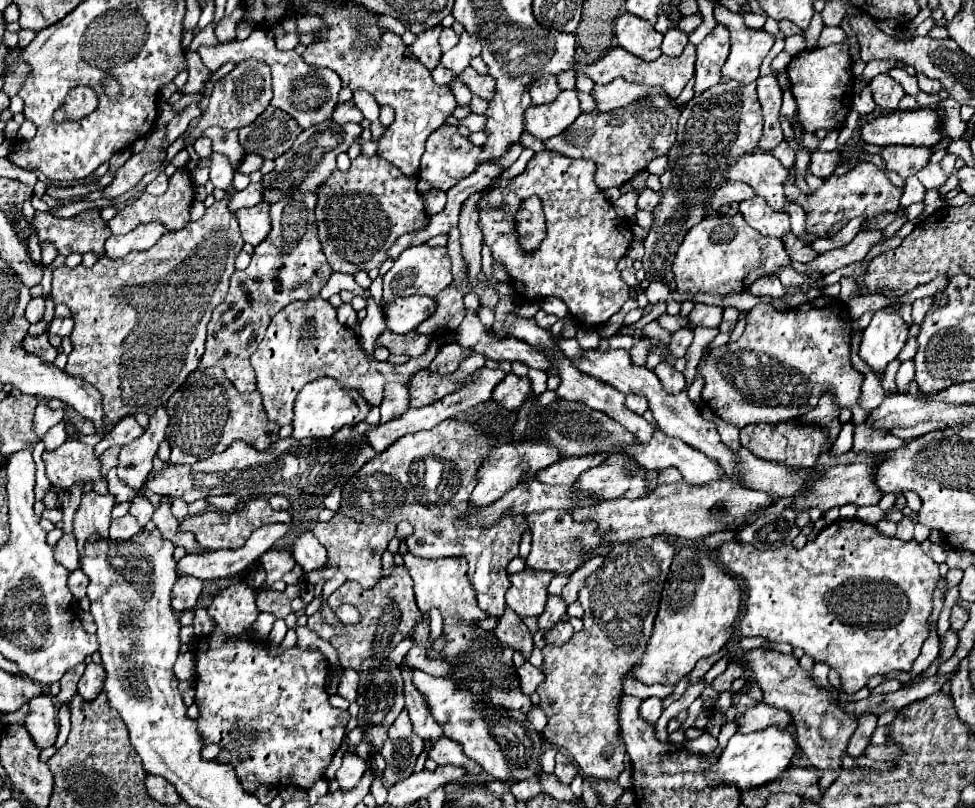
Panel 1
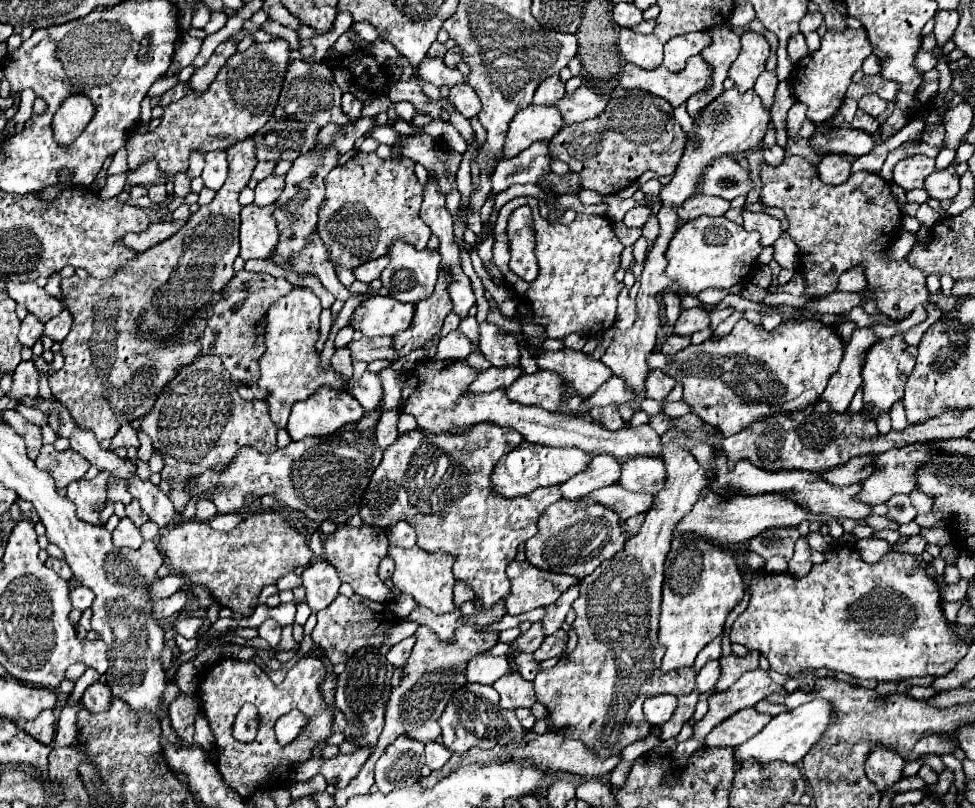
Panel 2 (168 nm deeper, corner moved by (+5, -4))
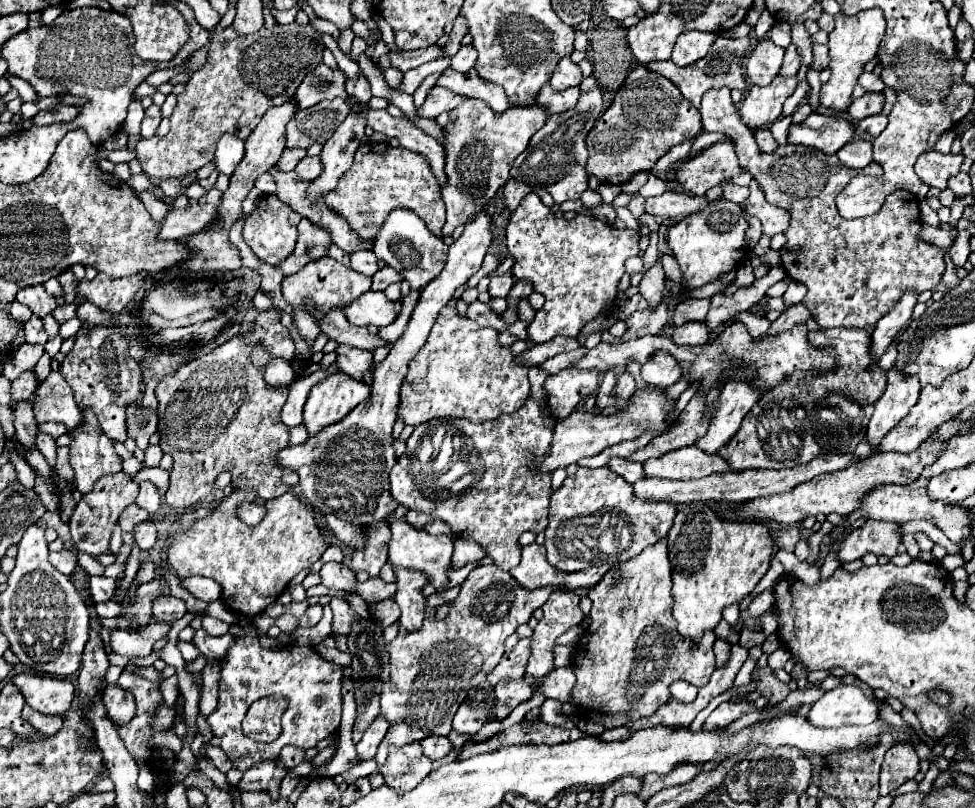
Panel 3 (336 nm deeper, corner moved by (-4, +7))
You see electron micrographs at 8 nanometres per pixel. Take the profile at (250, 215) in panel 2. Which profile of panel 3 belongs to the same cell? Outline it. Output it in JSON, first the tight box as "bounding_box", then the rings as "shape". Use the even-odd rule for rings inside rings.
{"bounding_box":[244,195,300,265],"shape":[[[266,195],[260,199],[260,205],[254,209],[244,223],[244,241],[254,251],[254,255],[270,265],[282,263],[296,245],[296,227],[300,223],[300,215],[294,213],[288,205],[284,205],[276,195]]]}

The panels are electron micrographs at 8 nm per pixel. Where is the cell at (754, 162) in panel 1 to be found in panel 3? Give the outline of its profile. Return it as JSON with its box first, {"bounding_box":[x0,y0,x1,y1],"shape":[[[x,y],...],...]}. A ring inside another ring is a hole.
{"bounding_box":[672,141,744,195],"shape":[[[722,141],[704,149],[690,161],[678,163],[672,173],[686,193],[704,195],[710,187],[744,173],[744,169],[736,159],[734,145],[730,141]]]}

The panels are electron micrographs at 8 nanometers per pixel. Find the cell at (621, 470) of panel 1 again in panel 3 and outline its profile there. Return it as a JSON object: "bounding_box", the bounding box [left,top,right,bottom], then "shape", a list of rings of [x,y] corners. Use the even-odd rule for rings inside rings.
{"bounding_box":[644,445,734,479],"shape":[[[690,445],[690,447],[670,451],[664,457],[646,461],[644,471],[646,471],[646,477],[700,479],[712,473],[730,473],[734,469],[720,455],[704,453],[696,449],[696,445]]]}

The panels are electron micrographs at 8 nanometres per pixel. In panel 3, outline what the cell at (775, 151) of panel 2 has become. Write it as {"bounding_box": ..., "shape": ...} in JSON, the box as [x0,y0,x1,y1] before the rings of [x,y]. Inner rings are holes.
{"bounding_box":[754,129,778,153],"shape":[[[758,129],[758,131],[754,131],[754,135],[756,135],[756,143],[760,145],[760,149],[764,153],[772,153],[776,149],[778,143],[774,141],[774,137],[772,137],[772,133],[768,129]]]}

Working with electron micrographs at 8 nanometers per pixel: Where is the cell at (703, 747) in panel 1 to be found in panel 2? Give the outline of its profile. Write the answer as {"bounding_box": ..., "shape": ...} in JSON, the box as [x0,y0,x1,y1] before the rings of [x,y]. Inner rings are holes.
{"bounding_box":[705,708,771,746],"shape":[[[745,708],[729,716],[729,720],[715,726],[705,738],[707,746],[737,746],[761,732],[761,728],[771,720],[769,714],[757,712],[755,708]]]}

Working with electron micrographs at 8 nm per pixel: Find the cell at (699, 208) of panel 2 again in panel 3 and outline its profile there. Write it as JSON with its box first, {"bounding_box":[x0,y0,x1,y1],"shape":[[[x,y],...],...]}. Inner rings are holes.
{"bounding_box":[644,193,708,217],"shape":[[[662,193],[658,197],[650,197],[644,203],[644,211],[654,217],[678,217],[678,215],[690,215],[700,209],[704,209],[708,201],[704,197],[692,197],[686,193]]]}

